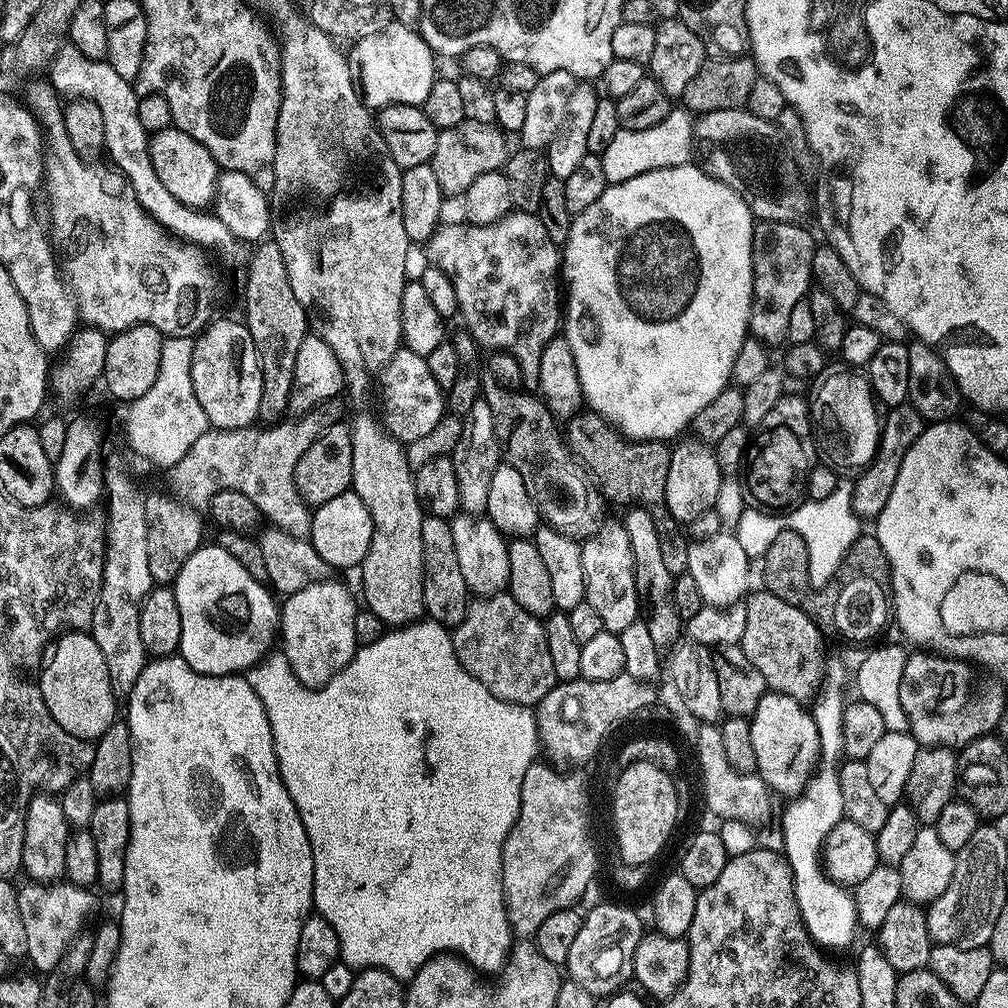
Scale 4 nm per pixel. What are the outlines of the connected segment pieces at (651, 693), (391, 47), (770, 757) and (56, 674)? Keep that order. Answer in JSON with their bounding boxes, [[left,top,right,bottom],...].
[[535,674,658,765],[347,22,438,110],[750,690,822,797],[38,631,118,742]]

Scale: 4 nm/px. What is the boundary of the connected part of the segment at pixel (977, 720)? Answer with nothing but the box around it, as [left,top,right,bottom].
[900,650,1006,750]

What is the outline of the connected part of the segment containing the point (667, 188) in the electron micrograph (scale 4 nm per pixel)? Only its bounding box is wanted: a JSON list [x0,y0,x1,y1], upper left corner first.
[562,162,754,442]

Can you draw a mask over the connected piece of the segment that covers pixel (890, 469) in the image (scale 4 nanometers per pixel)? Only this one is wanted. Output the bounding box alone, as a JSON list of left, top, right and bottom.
[852,402,926,522]

